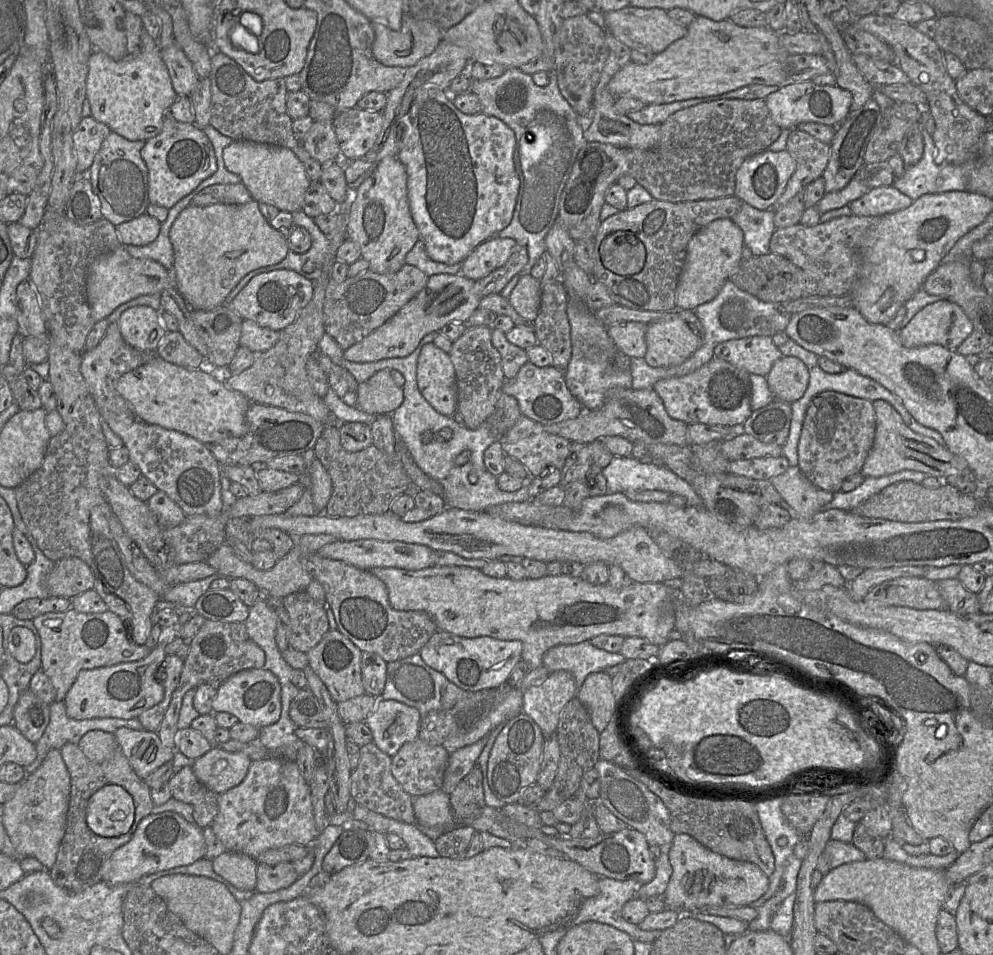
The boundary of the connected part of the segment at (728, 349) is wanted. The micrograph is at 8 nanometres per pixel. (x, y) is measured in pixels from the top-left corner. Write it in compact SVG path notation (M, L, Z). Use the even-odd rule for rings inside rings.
M768 336L731 339L718 344L714 349L714 358L724 360L750 375L765 377L781 357L780 349Z

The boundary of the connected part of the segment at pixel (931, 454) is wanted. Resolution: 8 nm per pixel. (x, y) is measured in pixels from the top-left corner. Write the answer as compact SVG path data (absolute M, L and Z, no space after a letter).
M876 400L872 403L876 415L876 430L874 444L860 471L865 478L886 476L901 470L915 470L941 480L950 475L964 475L971 481L976 481L964 458L953 454L934 439L912 431L886 401Z

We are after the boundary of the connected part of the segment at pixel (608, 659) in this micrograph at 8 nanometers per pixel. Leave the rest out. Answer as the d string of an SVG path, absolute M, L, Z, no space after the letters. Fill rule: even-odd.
M584 641L550 648L543 656L543 665L549 673L560 670L570 672L575 679L578 693L589 674L605 671L626 660L621 653L610 653L595 647L591 641Z

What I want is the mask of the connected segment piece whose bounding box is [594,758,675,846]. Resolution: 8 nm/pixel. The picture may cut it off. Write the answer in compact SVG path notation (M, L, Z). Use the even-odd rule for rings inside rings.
M600 758L595 763L594 768L600 777L600 795L597 801L603 803L630 828L641 832L650 846L662 846L673 841L675 834L670 827L669 811L657 795L628 774L623 768L607 760Z

